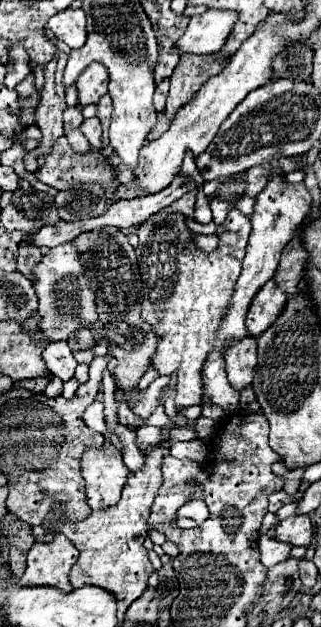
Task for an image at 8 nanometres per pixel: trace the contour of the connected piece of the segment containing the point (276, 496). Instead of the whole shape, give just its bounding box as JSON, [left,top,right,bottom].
[268,490,297,513]

